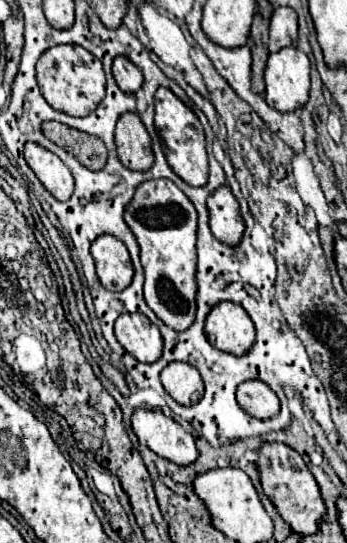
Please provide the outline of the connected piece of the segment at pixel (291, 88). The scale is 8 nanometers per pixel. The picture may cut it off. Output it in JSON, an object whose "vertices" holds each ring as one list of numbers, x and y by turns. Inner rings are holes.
{"vertices":[[294,46,270,54,264,78,264,98,278,112,296,112,310,98,310,60]]}

